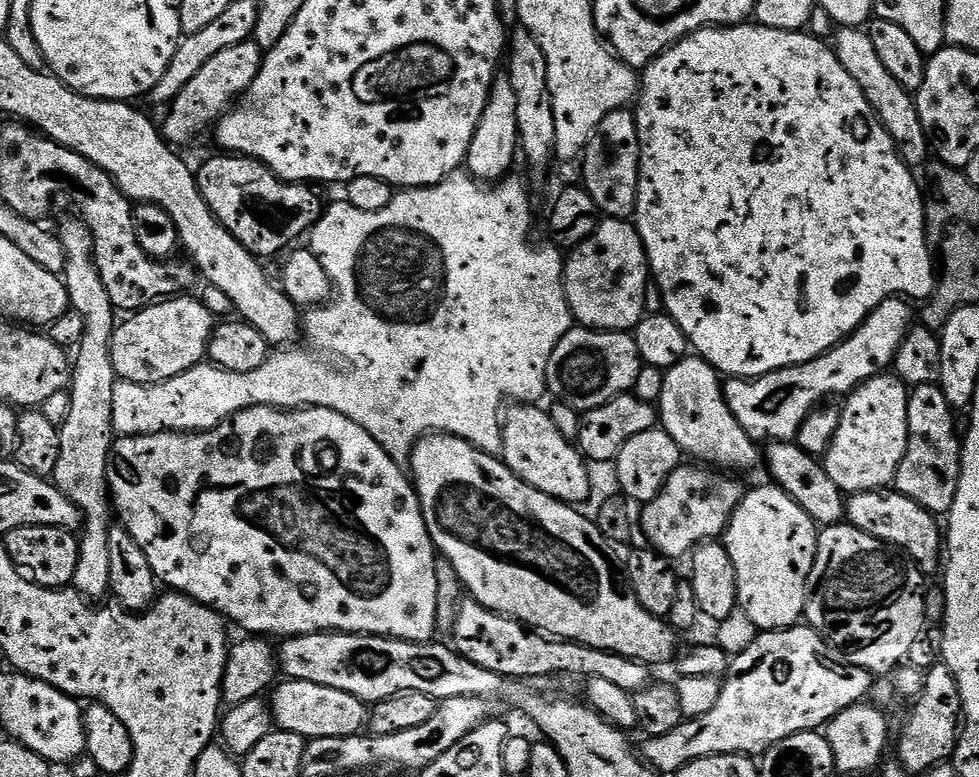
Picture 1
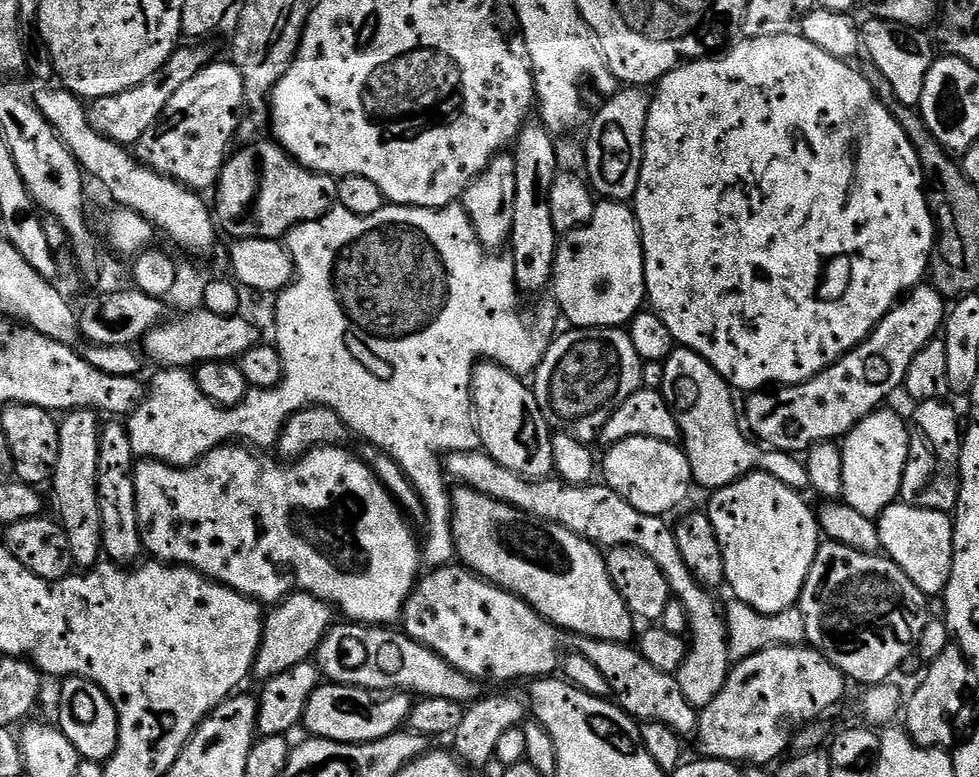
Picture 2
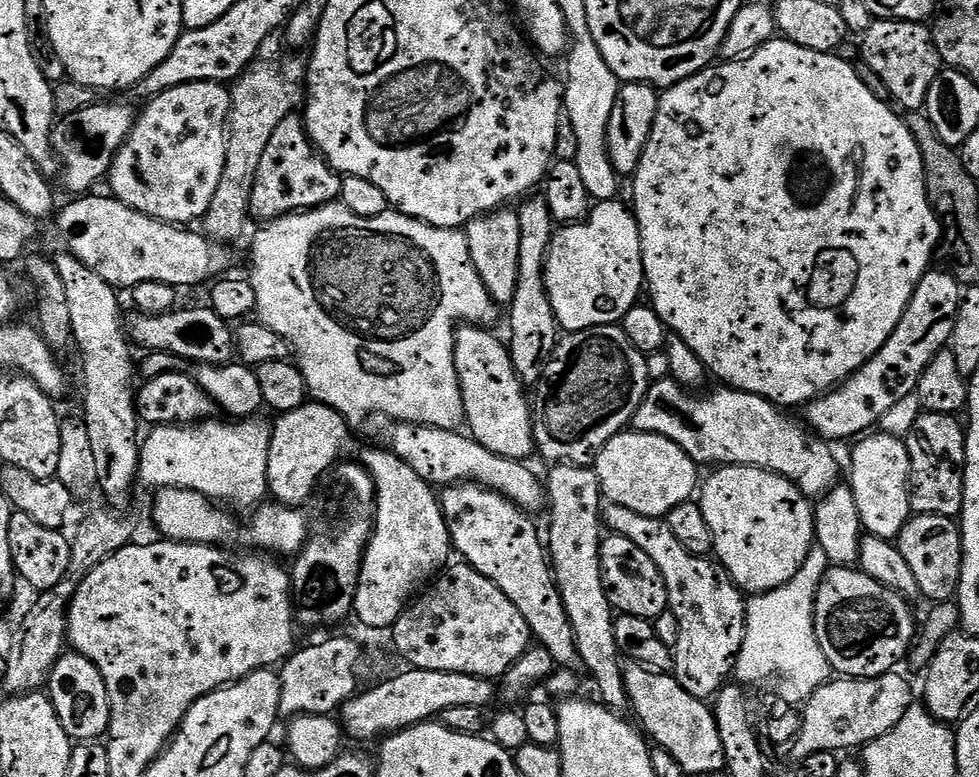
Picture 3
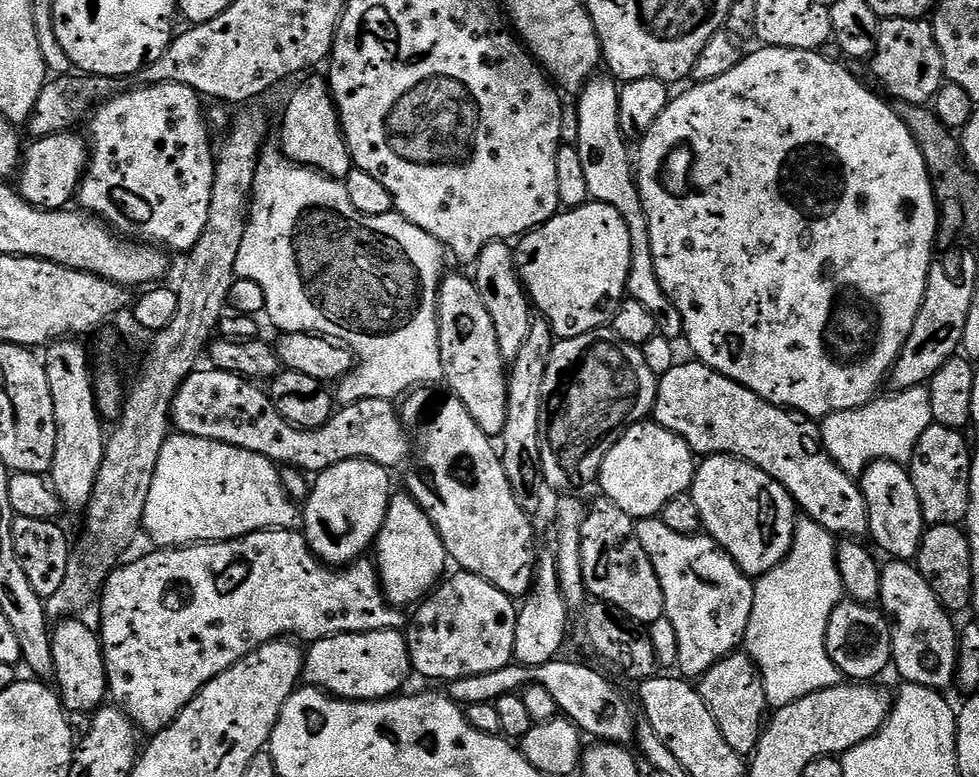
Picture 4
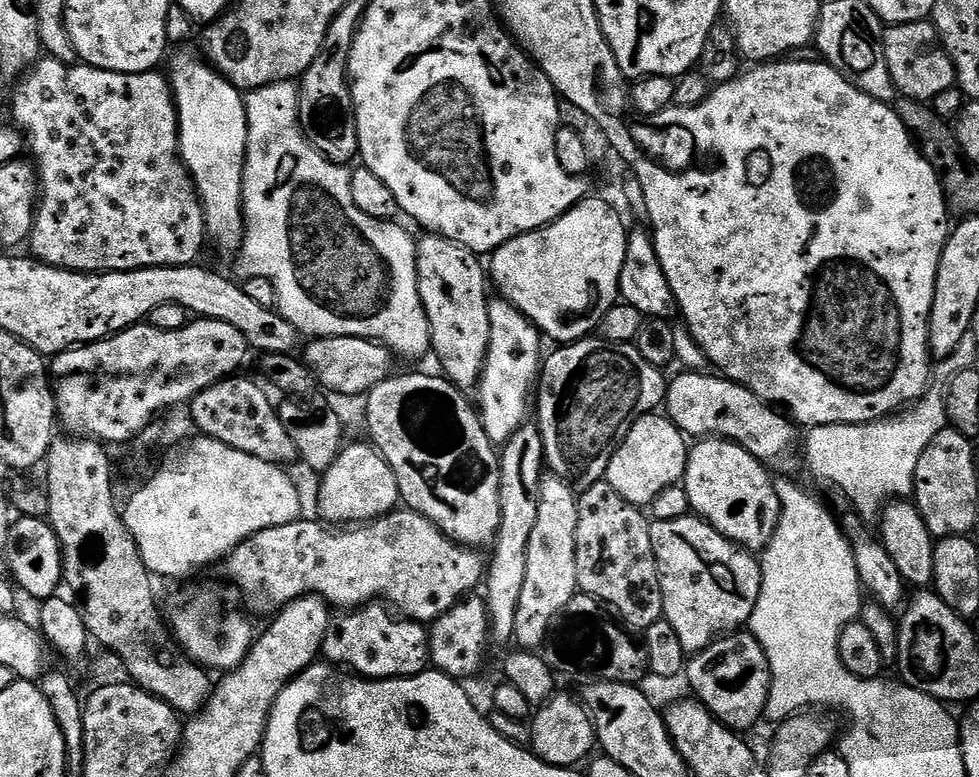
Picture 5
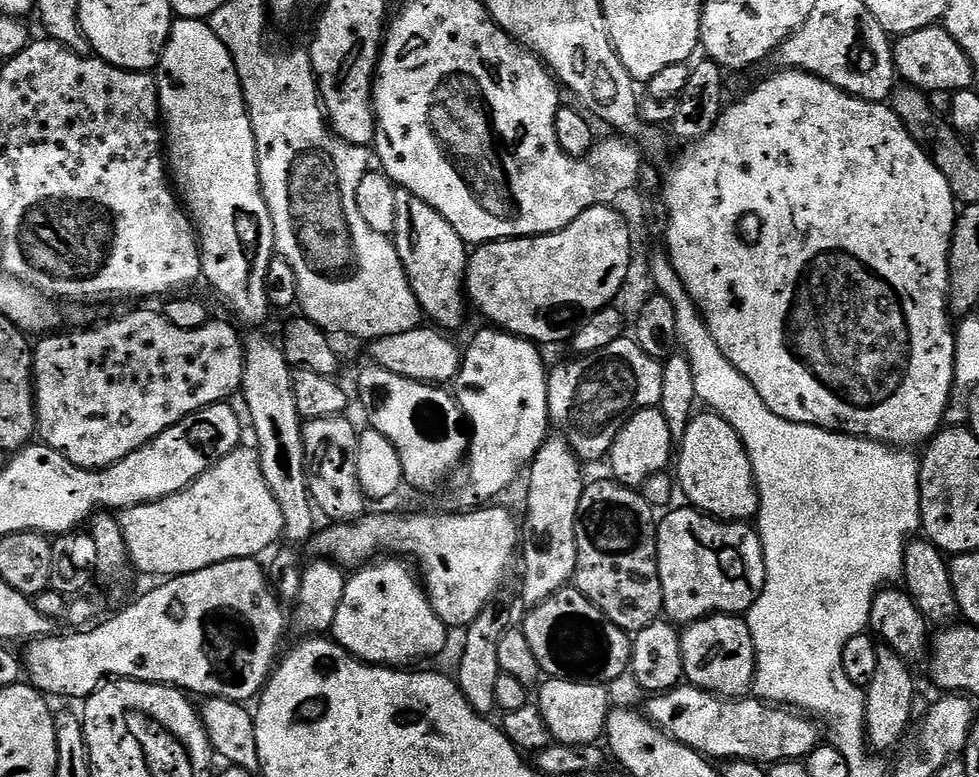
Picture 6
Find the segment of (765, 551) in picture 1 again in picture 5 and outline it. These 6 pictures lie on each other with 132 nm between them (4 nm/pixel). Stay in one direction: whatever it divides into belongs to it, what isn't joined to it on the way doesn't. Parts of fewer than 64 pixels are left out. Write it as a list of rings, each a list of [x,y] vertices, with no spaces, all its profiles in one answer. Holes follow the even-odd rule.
[[[700,438],[691,445],[686,474],[682,481],[690,498],[691,511],[714,530],[718,530],[718,534],[722,534],[727,540],[733,540],[753,554],[763,553],[767,548],[780,517],[780,499],[776,494],[776,486],[773,477],[768,477],[764,468],[767,467],[761,461],[734,442],[719,438]]]

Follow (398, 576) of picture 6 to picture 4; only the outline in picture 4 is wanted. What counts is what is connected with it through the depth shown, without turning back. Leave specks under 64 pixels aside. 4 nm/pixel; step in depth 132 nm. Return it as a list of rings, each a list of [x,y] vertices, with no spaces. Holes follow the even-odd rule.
[[[359,632],[315,641],[304,657],[302,680],[342,700],[382,700],[397,695],[413,675],[405,633]],[[312,648],[312,649],[311,649]]]

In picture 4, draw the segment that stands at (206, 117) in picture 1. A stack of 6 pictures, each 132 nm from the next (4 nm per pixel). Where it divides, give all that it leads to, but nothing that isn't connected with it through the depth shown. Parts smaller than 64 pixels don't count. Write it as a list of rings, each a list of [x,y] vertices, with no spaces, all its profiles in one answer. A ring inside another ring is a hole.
[[[145,84],[143,86],[133,87],[131,92],[124,92],[121,96],[115,96],[113,100],[105,100],[100,107],[95,109],[94,115],[91,117],[92,136],[90,135],[90,155],[88,157],[88,167],[84,169],[84,178],[80,182],[78,189],[78,204],[85,213],[91,214],[104,221],[105,224],[111,226],[119,235],[133,241],[133,242],[147,242],[153,246],[163,246],[165,249],[171,250],[173,253],[180,252],[180,254],[187,254],[190,249],[198,242],[198,238],[202,238],[202,234],[206,230],[206,218],[210,214],[210,194],[214,190],[214,174],[216,173],[216,156],[214,155],[214,148],[212,152],[212,140],[208,137],[210,133],[210,124],[206,119],[206,108],[202,105],[202,97],[200,93],[195,92],[190,86],[182,86],[181,84]]]

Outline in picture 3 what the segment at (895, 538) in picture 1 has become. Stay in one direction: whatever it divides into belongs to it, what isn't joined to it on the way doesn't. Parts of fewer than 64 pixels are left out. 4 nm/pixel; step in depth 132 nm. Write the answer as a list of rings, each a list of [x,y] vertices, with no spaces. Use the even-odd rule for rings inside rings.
[[[950,516],[908,517],[898,537],[898,547],[906,566],[918,578],[920,596],[928,602],[951,601],[959,593],[962,578],[962,538],[959,523]]]

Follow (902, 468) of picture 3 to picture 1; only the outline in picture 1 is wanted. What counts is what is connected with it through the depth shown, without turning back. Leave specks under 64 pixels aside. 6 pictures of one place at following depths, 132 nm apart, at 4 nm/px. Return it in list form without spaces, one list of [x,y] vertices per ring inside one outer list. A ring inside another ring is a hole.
[[[881,374],[870,378],[865,384],[859,384],[854,391],[848,393],[842,404],[838,434],[834,434],[834,442],[822,458],[826,474],[834,478],[834,486],[838,486],[841,492],[875,492],[887,489],[895,481],[896,471],[908,445],[909,395],[909,385],[895,374]]]

